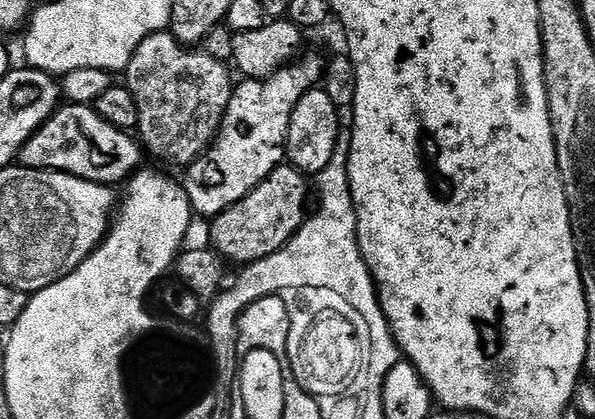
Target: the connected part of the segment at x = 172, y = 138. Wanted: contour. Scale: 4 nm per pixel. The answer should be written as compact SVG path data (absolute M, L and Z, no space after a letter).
M168 29L156 31L136 46L126 68L126 86L136 102L139 138L147 154L149 151L154 158L184 169L212 146L234 88L233 72L225 63L219 63L212 55L203 55L200 49L178 42Z

